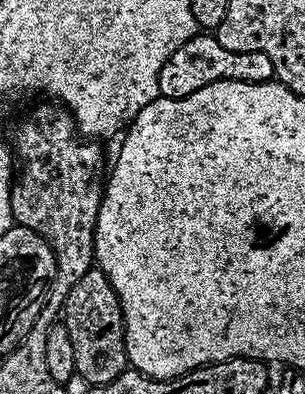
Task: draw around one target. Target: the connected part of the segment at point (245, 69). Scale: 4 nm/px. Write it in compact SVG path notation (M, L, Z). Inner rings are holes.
M189 36L184 39L189 41L181 40L165 56L164 65L158 70L159 96L182 99L215 81L262 83L273 80L270 55L262 55L262 51L226 51L226 47L222 47L222 43L218 43L215 36L200 36L204 37Z

